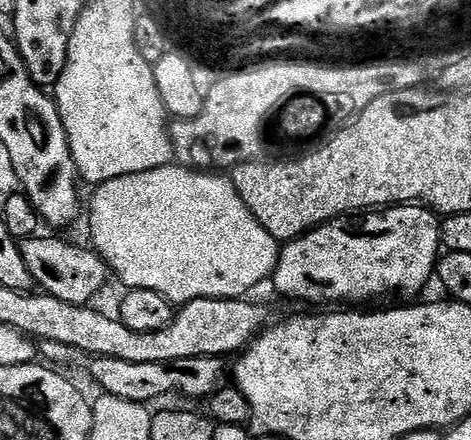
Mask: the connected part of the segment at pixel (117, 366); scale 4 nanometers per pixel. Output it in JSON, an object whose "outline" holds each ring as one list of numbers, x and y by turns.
{"outline":[[216,356,204,358,184,358,180,362,124,362,120,358,93,357,90,363,90,376,102,387,107,396,124,398,128,402,149,405,150,400,170,396,179,392,182,396,202,396,209,398,213,392,223,387,223,361]]}

